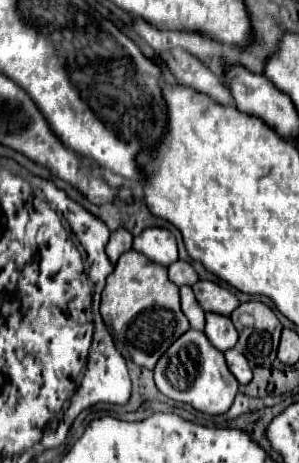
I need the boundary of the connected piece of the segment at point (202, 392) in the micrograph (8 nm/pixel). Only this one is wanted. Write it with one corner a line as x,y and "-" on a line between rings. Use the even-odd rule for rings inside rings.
188,329
158,359
154,367
154,381
166,397
178,403
190,403
194,409
208,415
226,413
238,393
238,381
226,367
224,353
218,351
202,331
196,329

